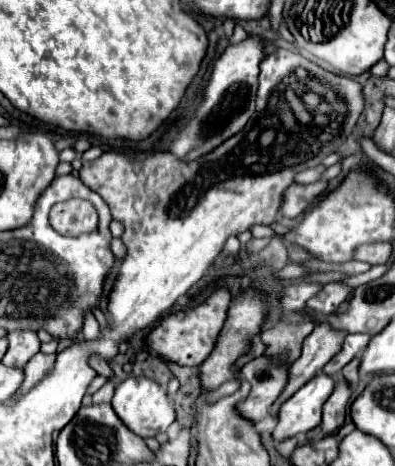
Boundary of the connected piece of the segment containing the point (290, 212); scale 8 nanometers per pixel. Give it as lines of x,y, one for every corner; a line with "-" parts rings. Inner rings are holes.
317,181
317,183
311,183
311,185
297,185
297,183
293,183
291,187
287,187
287,191
283,195
283,203
281,203
279,213
283,217
295,219
297,215
301,215
307,209
307,205
317,195
325,193
325,187
327,187
325,181

